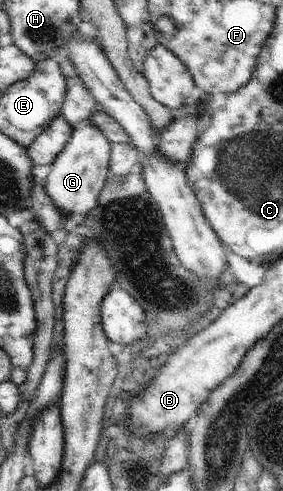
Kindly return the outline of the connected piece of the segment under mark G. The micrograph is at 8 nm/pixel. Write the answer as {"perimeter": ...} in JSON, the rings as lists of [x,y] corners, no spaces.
{"perimeter":[[[93,123],[81,129],[73,129],[65,148],[57,155],[51,167],[44,186],[47,196],[67,217],[73,213],[89,215],[97,206],[97,199],[109,177],[108,164],[110,161],[111,143]]]}

